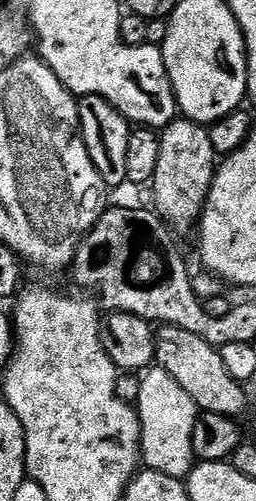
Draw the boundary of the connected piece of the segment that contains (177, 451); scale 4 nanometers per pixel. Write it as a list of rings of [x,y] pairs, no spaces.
[[[154,365],[141,378],[136,410],[140,417],[143,464],[149,469],[180,480],[187,478],[196,463],[193,455],[193,431],[200,414],[190,395],[186,394],[164,368]]]

